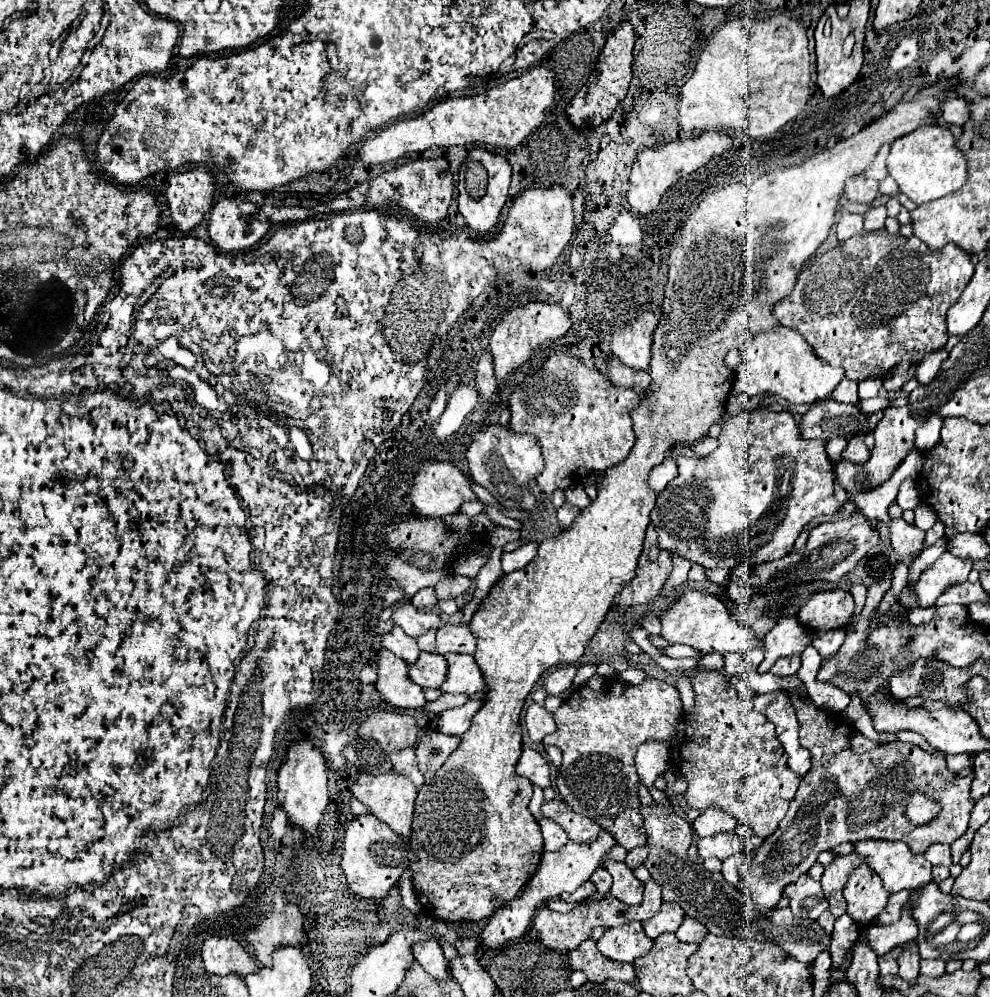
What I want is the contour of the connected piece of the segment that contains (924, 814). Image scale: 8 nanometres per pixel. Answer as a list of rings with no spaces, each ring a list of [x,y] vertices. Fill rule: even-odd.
[[[912,793],[912,797],[908,799],[906,817],[912,823],[926,823],[932,817],[936,817],[936,813],[938,813],[938,805],[928,797],[924,797],[922,793]]]

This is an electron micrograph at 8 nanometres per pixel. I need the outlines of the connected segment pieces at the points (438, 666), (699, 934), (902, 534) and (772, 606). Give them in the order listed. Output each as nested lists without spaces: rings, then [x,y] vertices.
[[[420,653],[420,659],[416,665],[410,667],[412,681],[416,681],[420,687],[430,687],[430,689],[440,689],[442,683],[446,681],[448,673],[448,663],[442,655],[438,653]]]
[[[684,917],[680,929],[676,931],[676,937],[684,943],[700,943],[706,937],[706,933],[708,933],[708,929],[700,921],[696,921],[692,917]]]
[[[904,519],[892,521],[890,539],[892,539],[892,549],[898,553],[900,561],[912,561],[924,549],[924,531],[916,529]]]
[[[856,507],[856,513],[842,521],[828,521],[818,527],[814,527],[808,535],[808,543],[802,553],[790,553],[782,559],[768,561],[764,565],[740,565],[734,569],[732,579],[726,585],[726,605],[728,611],[736,617],[736,621],[750,625],[752,629],[768,631],[776,619],[778,609],[782,607],[784,591],[786,587],[792,587],[794,583],[804,581],[840,581],[844,575],[848,575],[856,563],[868,553],[868,549],[878,545],[878,531],[868,521],[868,517]]]

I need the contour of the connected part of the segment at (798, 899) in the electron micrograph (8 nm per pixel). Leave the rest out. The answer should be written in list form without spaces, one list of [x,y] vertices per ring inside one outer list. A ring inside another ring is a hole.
[[[802,875],[798,881],[786,885],[784,895],[790,899],[792,915],[798,919],[814,921],[822,911],[828,909],[828,901],[822,893],[820,883],[808,875]]]

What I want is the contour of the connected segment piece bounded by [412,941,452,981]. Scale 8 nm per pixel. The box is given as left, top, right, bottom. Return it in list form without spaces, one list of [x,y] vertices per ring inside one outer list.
[[[430,941],[424,945],[414,945],[412,949],[416,953],[416,961],[428,971],[428,975],[432,975],[436,981],[452,979],[448,961],[446,961],[440,945],[432,945],[432,941]]]

